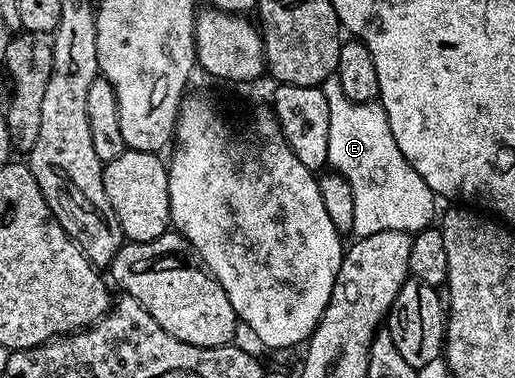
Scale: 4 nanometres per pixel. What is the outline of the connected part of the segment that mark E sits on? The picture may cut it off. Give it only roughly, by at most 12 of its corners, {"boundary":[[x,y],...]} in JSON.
{"boundary":[[323,84],[328,165],[355,196],[352,233],[410,236],[433,189],[380,101]]}

